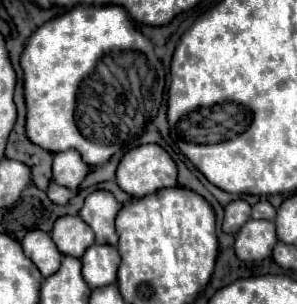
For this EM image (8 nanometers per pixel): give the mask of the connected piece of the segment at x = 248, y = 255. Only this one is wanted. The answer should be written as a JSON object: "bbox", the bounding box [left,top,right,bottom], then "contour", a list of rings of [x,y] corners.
{"bbox":[235,219,277,261],"contour":[[[249,219],[235,235],[235,253],[241,261],[261,261],[271,255],[277,243],[273,221]]]}

